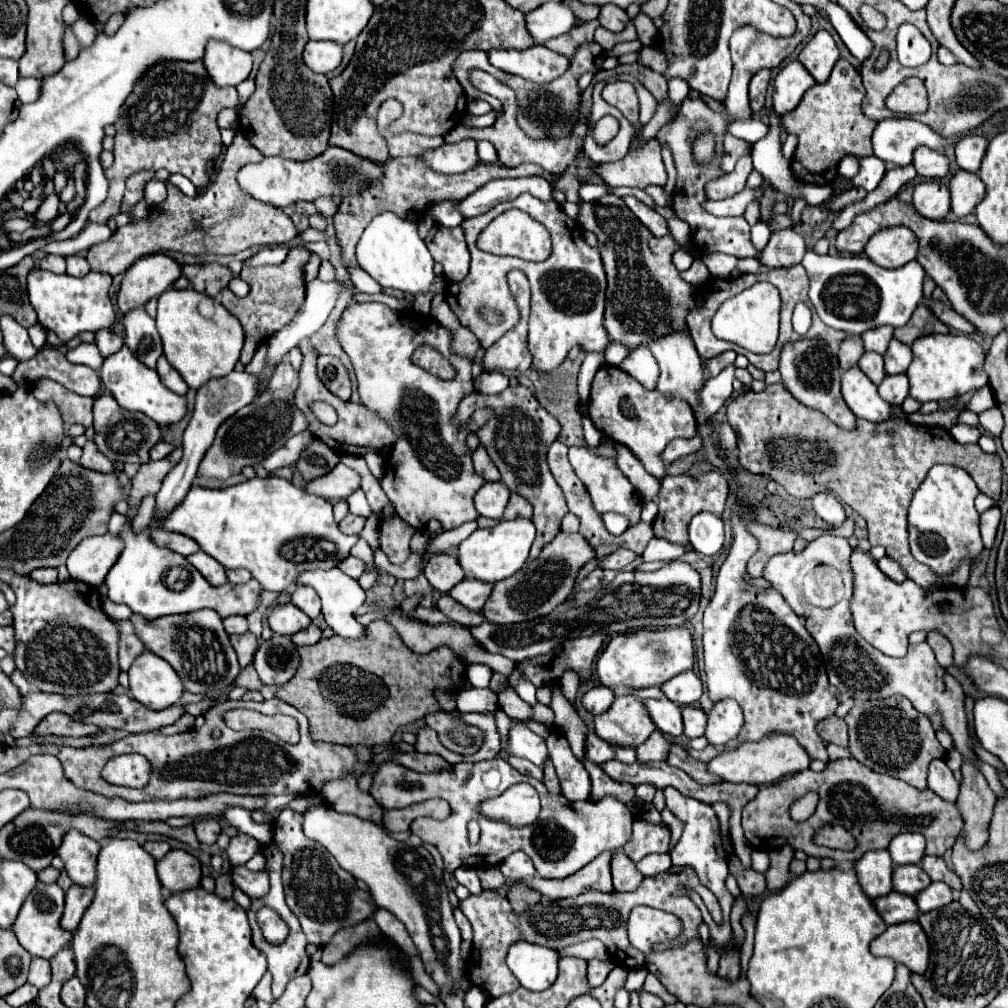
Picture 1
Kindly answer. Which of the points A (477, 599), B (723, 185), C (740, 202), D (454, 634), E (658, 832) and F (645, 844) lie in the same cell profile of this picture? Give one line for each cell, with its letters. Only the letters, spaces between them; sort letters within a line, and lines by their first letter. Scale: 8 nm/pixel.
A
B
C
D
E F

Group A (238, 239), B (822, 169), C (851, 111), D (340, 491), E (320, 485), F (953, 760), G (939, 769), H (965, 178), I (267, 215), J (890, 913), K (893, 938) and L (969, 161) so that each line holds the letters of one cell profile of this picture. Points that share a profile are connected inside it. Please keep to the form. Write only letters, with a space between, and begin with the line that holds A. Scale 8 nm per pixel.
A I
B C
D E
F
G
H
J
K
L

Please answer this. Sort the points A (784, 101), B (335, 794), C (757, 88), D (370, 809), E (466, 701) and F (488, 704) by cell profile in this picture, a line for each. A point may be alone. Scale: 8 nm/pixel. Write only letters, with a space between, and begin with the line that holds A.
A
B D
C
E F

